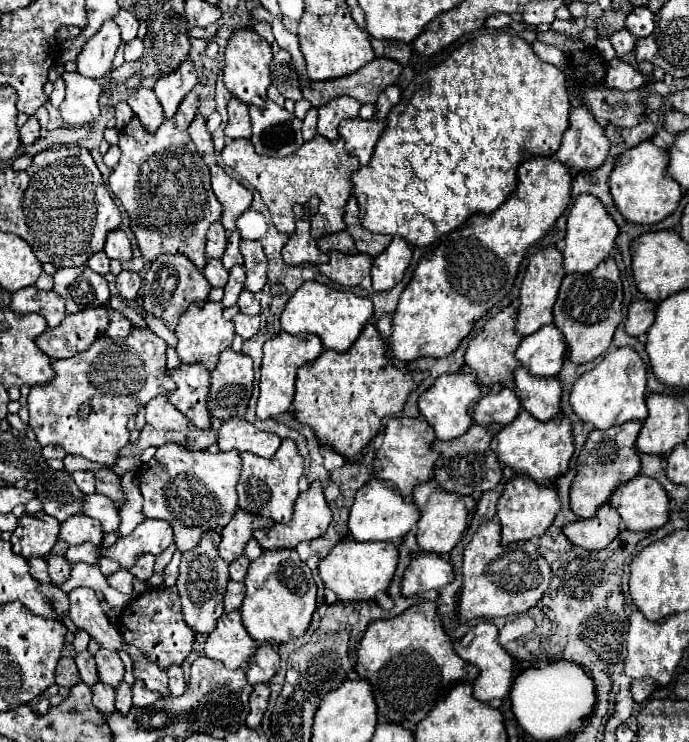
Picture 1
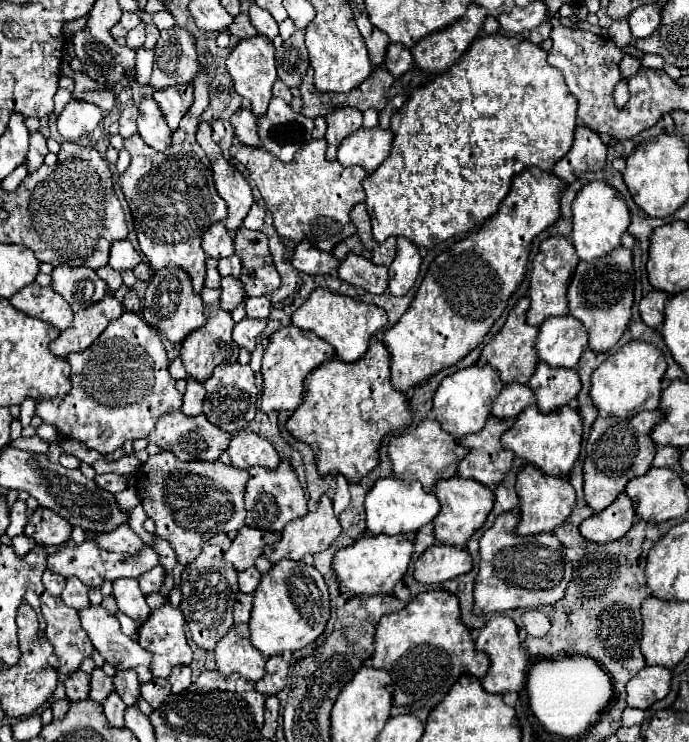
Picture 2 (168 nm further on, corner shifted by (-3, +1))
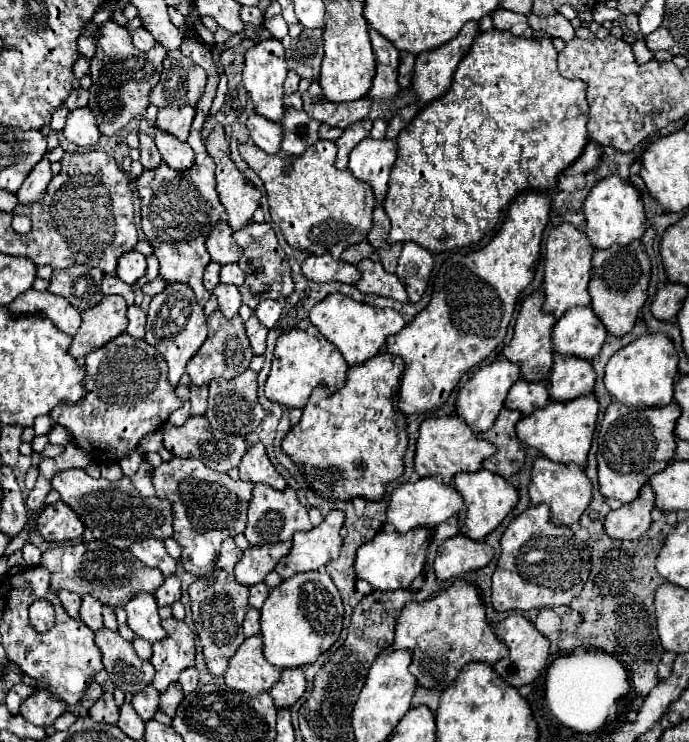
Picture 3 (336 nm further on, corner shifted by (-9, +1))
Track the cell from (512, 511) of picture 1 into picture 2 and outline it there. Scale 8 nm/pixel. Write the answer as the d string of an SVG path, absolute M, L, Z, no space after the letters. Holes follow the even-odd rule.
M534 466L522 468L522 472L518 474L518 480L516 480L516 492L518 492L518 500L520 500L520 522L514 530L516 536L552 532L556 526L560 526L570 516L570 512L576 504L576 494L568 480L556 478L556 476L546 476Z

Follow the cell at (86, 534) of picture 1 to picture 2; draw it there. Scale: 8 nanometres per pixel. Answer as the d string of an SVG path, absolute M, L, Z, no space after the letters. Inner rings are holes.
M128 524L118 526L112 532L106 532L106 534L88 534L86 532L86 538L92 540L92 542L96 542L98 546L102 546L104 550L110 550L110 552L128 552L128 554L136 554L142 548L142 544L144 544L130 530Z

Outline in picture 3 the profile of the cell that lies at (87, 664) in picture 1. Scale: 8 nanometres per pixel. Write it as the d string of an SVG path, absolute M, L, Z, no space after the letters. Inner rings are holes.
M104 692L104 696L88 710L88 716L96 722L104 722L104 724L116 724L118 722L118 706L114 702L114 696L110 692Z

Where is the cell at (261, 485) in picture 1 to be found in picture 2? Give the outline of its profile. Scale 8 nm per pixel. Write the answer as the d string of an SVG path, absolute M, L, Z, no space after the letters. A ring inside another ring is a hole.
M282 460L278 464L278 468L274 468L274 470L266 470L264 466L252 466L248 470L248 474L250 474L250 478L246 484L246 494L244 494L248 526L280 532L288 522L296 520L308 512L302 484L288 460Z

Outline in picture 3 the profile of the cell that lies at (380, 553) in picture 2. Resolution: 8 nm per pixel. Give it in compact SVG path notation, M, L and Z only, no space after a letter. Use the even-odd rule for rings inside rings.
M380 530L374 540L366 542L358 554L356 554L356 576L370 582L374 590L398 590L398 588L410 588L412 580L424 570L426 562L426 552L430 546L430 530L408 530L408 534L400 534L396 530Z

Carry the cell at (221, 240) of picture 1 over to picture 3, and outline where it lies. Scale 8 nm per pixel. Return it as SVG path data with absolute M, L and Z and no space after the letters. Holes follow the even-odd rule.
M220 220L214 226L214 230L210 232L210 236L206 240L206 248L208 248L210 258L222 266L238 262L240 254L242 254L240 246L236 246L236 240L232 238L230 226L224 220Z

